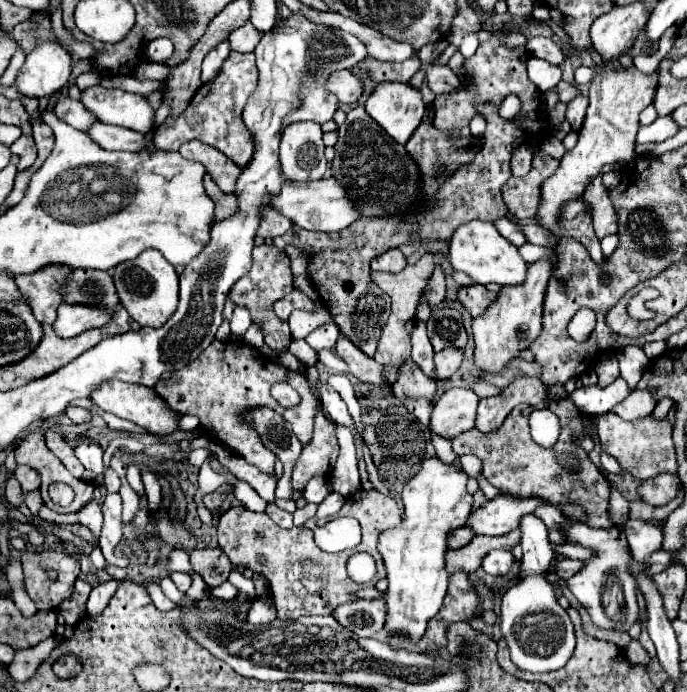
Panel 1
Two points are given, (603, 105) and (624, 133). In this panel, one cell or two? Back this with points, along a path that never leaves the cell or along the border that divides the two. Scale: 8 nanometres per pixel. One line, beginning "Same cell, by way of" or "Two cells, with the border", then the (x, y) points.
Same cell, by way of (614, 120)

